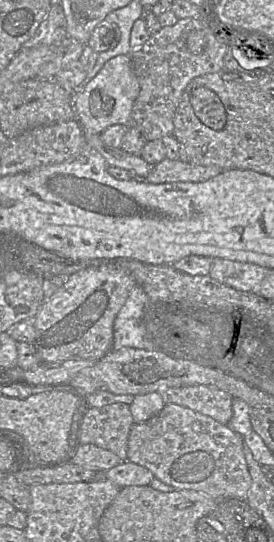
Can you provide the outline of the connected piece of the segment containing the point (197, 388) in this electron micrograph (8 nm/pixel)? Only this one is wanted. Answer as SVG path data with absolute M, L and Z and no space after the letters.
M192 385L158 389L164 404L178 404L227 425L233 415L233 397L213 385Z

